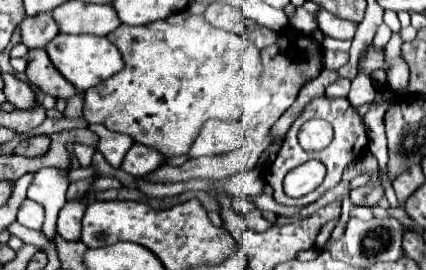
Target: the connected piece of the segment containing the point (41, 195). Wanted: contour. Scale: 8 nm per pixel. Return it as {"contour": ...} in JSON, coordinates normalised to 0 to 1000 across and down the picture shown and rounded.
{"contour":[[[101,622],[96,633],[87,633],[77,678],[63,700],[63,730],[77,744],[92,744],[110,781],[110,819],[101,833],[101,856],[115,885],[124,885],[124,870],[129,870],[134,789],[157,748],[160,637],[162,630]]]}

